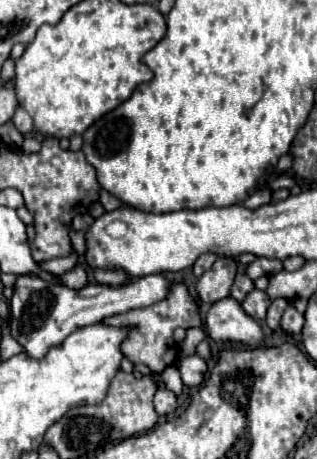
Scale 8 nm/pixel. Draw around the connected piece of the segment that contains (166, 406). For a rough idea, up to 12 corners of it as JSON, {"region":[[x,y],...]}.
{"region":[[157,389],[153,401],[159,415],[169,415],[177,407],[175,393]]}

